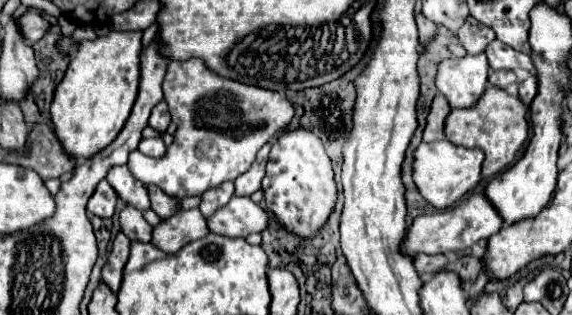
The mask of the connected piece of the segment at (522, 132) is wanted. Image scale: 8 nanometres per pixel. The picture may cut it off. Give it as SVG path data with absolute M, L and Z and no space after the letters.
M516 75L515 84L511 84L509 88L487 86L475 106L461 110L453 108L447 116L445 136L457 146L481 148L485 152L483 178L493 178L495 174L507 170L529 138L529 106L519 100Z

